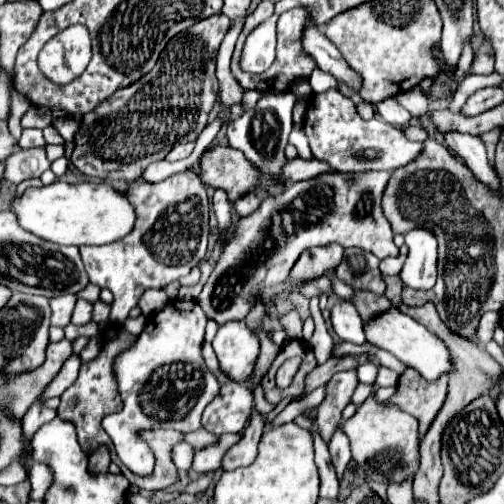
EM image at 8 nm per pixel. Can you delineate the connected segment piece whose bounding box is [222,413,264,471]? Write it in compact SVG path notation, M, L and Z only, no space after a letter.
M254 413L252 419L248 421L248 427L242 433L242 439L226 451L226 455L222 459L224 471L234 471L236 467L246 467L256 459L262 429L264 429L264 417Z

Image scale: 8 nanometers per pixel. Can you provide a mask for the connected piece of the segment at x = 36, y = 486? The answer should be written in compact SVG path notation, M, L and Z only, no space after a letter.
M32 461L30 469L28 469L28 481L32 485L32 491L30 491L28 497L30 497L30 501L36 501L36 499L44 497L48 483L52 483L52 475L48 475L48 469L42 463Z

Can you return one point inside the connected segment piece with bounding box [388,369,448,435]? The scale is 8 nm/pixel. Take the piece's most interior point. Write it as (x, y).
(416, 396)

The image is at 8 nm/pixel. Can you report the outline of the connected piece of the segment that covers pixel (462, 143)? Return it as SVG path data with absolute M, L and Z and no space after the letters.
M444 131L442 137L444 137L444 143L448 145L448 149L452 149L458 157L462 157L464 163L474 171L474 175L480 177L480 181L484 181L490 187L498 187L498 177L496 177L492 165L488 165L486 149L484 149L484 143L480 141L480 137L464 135L458 131Z

